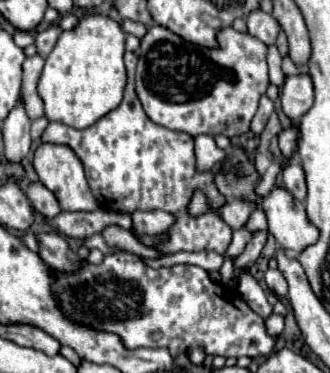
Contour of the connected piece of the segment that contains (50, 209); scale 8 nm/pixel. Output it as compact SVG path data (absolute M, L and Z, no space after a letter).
M39 181L29 183L27 189L25 189L25 195L31 201L31 205L35 207L35 211L45 215L45 217L49 217L49 219L55 217L61 211L55 195L43 183L39 183Z

